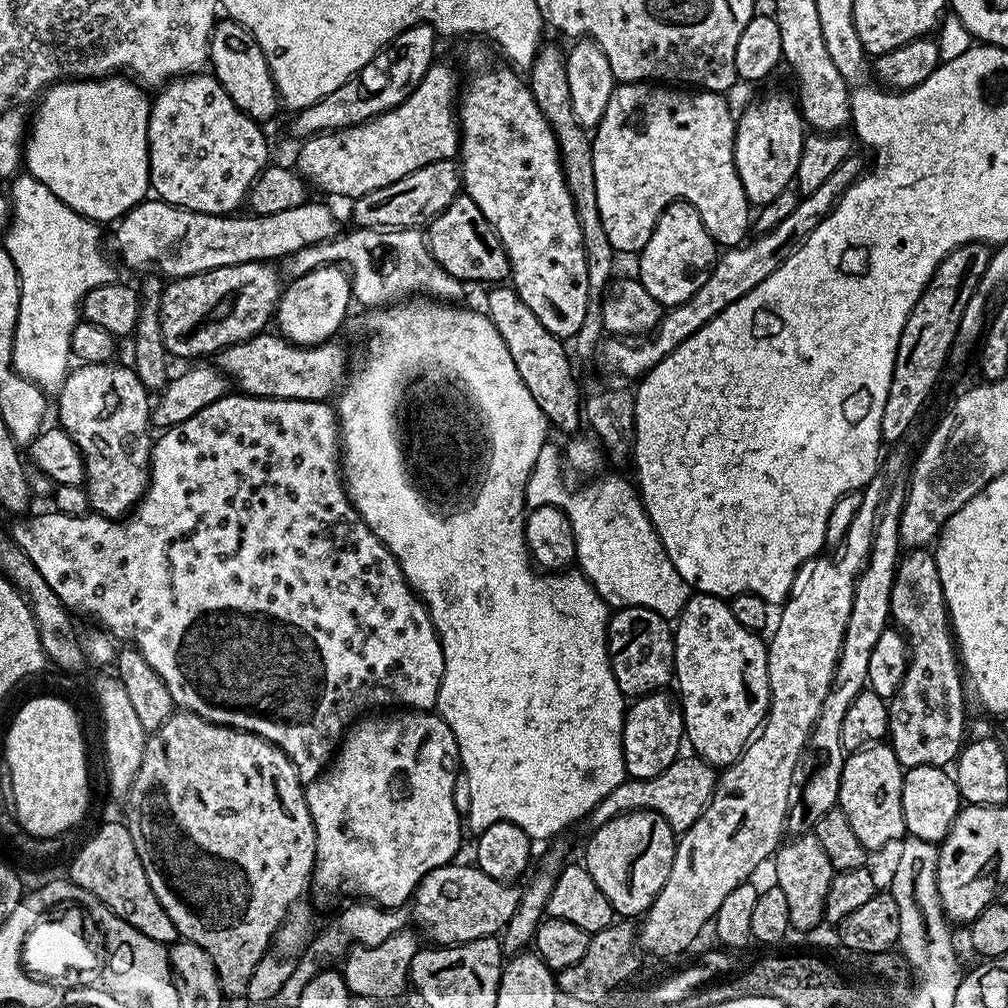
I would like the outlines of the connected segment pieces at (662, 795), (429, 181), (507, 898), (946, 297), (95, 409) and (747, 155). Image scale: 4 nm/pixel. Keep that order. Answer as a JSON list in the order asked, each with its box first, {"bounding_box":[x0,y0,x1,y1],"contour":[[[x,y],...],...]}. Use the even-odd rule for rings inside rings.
[{"bounding_box":[578,755,717,834],"contour":[[[681,755],[670,767],[662,770],[662,774],[654,778],[624,779],[618,787],[610,790],[610,794],[606,794],[602,802],[598,802],[598,806],[594,806],[584,815],[584,819],[579,821],[578,828],[581,828],[584,834],[591,834],[606,826],[606,822],[628,812],[653,812],[671,826],[673,833],[679,834],[694,826],[694,822],[698,822],[698,818],[711,802],[712,795],[716,793],[717,779],[717,769],[701,760],[699,756]]]},{"bounding_box":[352,159,462,228],"contour":[[[453,159],[428,163],[400,178],[398,182],[357,197],[353,201],[352,222],[359,228],[421,227],[441,213],[461,190],[462,172]]]},{"bounding_box":[410,863,521,946],"contour":[[[460,863],[443,864],[426,874],[410,901],[410,916],[414,924],[416,920],[415,927],[421,933],[424,931],[436,946],[465,944],[503,933],[520,905],[521,889],[515,883],[495,880],[471,863]]]},{"bounding_box":[881,244,992,441],"contour":[[[964,244],[956,248],[938,266],[936,273],[930,278],[926,290],[914,302],[914,310],[910,310],[910,318],[906,318],[906,326],[902,326],[902,338],[898,338],[898,354],[894,362],[894,374],[890,378],[890,390],[886,394],[886,406],[882,410],[881,441],[900,440],[912,428],[912,423],[920,416],[924,403],[932,396],[932,387],[940,380],[944,372],[944,363],[949,363],[952,355],[952,344],[956,341],[956,331],[960,325],[962,314],[966,310],[966,302],[970,302],[970,294],[978,286],[986,266],[990,262],[992,252],[987,244]]]},{"bounding_box":[58,363,154,520],"contour":[[[81,363],[69,371],[58,390],[58,424],[84,456],[89,509],[111,520],[127,516],[144,497],[154,443],[150,431],[150,392],[132,366],[123,368],[116,363]]]},{"bounding_box":[734,96,806,205],"contour":[[[772,96],[752,104],[736,121],[734,162],[742,190],[746,190],[749,205],[772,203],[778,194],[793,187],[799,158],[806,137],[806,125],[797,101],[788,96]]]}]

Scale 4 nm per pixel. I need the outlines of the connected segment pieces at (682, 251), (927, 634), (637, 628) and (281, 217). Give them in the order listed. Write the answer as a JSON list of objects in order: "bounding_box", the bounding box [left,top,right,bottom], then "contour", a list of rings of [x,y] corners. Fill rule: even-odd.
[{"bounding_box":[638,200,718,306],"contour":[[[676,200],[662,210],[650,242],[638,253],[640,272],[638,279],[656,301],[665,306],[675,306],[686,302],[706,282],[708,273],[718,259],[718,245],[706,230],[698,210],[690,202]]]},{"bounding_box":[888,547,966,770],"contour":[[[927,547],[914,548],[905,551],[901,555],[896,565],[896,577],[894,578],[894,586],[890,594],[890,610],[892,611],[890,620],[899,631],[904,633],[905,640],[908,641],[908,668],[904,672],[904,677],[900,683],[900,689],[890,697],[888,705],[888,735],[894,754],[898,758],[898,762],[906,770],[914,766],[934,766],[935,768],[944,768],[951,765],[956,757],[960,755],[960,749],[966,743],[966,735],[964,736],[964,684],[960,681],[962,677],[962,664],[958,659],[958,648],[954,643],[954,633],[952,625],[948,618],[948,607],[944,601],[944,591],[942,590],[942,582],[938,578],[938,566],[936,565],[936,557]]]},{"bounding_box":[608,606,676,698],"contour":[[[630,606],[629,608],[615,609],[608,618],[608,661],[612,667],[614,678],[618,682],[618,690],[625,698],[639,698],[642,696],[649,696],[651,692],[658,692],[667,689],[673,683],[674,673],[676,670],[676,638],[674,635],[673,625],[662,614],[658,614],[649,608],[642,606]]]},{"bounding_box":[114,198,340,280],"contour":[[[148,198],[136,204],[127,215],[120,218],[115,225],[115,228],[117,228],[114,240],[121,260],[128,267],[138,270],[137,272],[157,273],[164,278],[173,280],[224,266],[283,260],[308,245],[332,240],[340,232],[333,212],[326,205],[314,202],[314,200],[307,200],[302,206],[282,210],[281,213],[277,214],[240,215],[202,214],[201,212],[187,211],[184,208],[175,207],[159,198]]]}]

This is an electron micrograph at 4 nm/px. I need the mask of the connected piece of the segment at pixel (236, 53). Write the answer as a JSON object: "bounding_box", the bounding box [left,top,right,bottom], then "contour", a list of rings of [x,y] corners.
{"bounding_box":[208,19,278,122],"contour":[[[217,19],[212,28],[208,59],[211,75],[215,76],[234,104],[247,116],[254,121],[265,122],[275,114],[278,105],[276,83],[266,62],[266,54],[262,54],[262,46],[258,46],[250,29],[237,20]]]}

